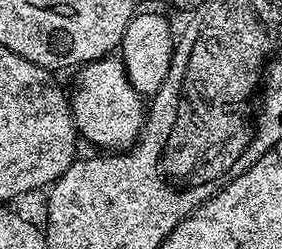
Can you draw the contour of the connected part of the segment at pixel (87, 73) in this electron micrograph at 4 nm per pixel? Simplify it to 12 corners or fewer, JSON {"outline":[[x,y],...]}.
{"outline":[[119,56],[83,66],[71,90],[76,132],[124,151],[146,101]]}

